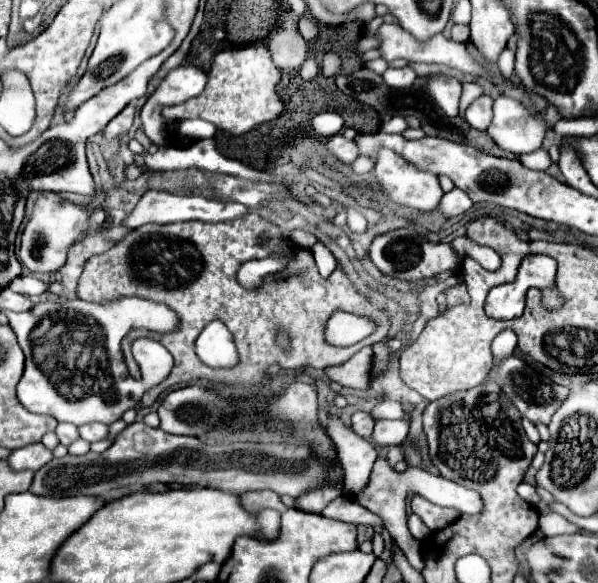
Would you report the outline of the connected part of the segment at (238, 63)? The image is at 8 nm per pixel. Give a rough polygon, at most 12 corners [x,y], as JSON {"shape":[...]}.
{"shape":[[262,44],[223,50],[206,90],[162,108],[240,136],[280,116]]}

